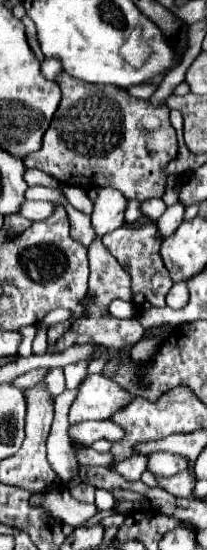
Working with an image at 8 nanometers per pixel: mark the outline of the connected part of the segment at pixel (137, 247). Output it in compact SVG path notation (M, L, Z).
M144 223L140 227L120 227L102 237L106 249L116 257L116 261L130 273L132 277L132 291L134 291L134 305L138 309L146 307L164 307L164 297L174 285L164 263L160 257L160 239L154 223Z

